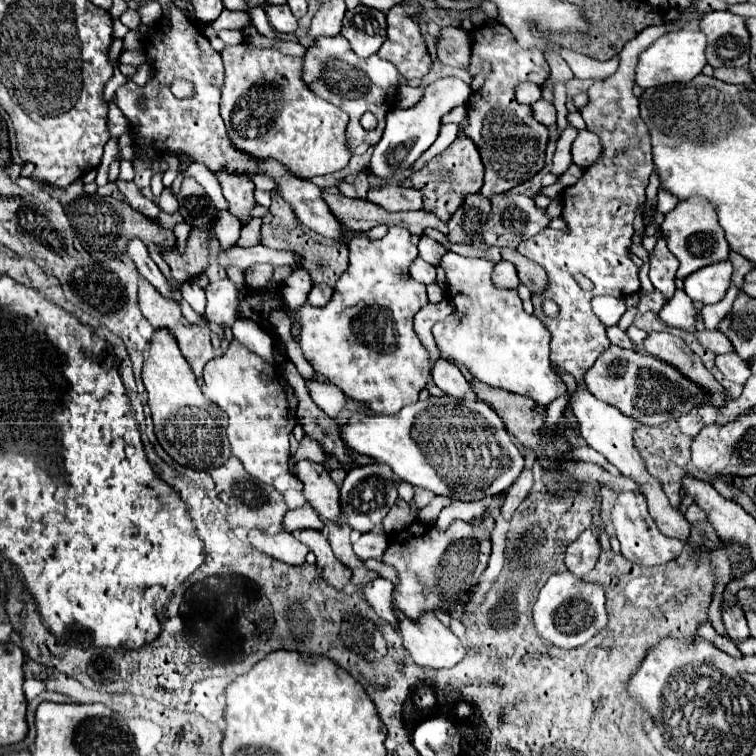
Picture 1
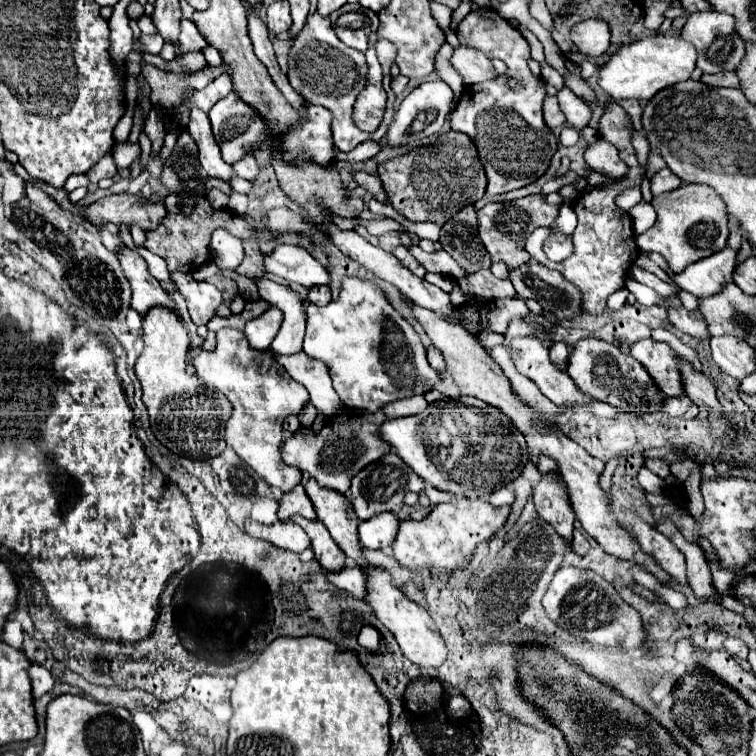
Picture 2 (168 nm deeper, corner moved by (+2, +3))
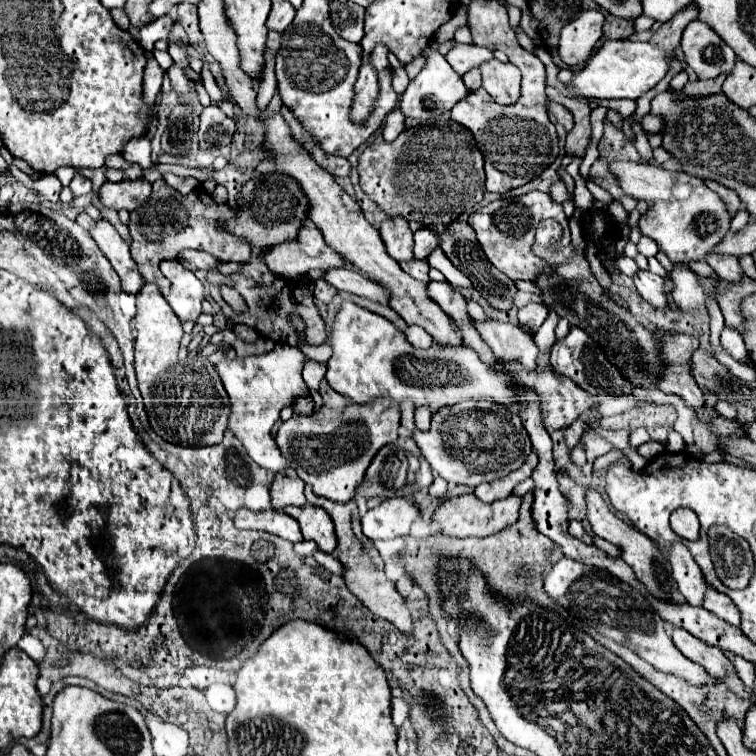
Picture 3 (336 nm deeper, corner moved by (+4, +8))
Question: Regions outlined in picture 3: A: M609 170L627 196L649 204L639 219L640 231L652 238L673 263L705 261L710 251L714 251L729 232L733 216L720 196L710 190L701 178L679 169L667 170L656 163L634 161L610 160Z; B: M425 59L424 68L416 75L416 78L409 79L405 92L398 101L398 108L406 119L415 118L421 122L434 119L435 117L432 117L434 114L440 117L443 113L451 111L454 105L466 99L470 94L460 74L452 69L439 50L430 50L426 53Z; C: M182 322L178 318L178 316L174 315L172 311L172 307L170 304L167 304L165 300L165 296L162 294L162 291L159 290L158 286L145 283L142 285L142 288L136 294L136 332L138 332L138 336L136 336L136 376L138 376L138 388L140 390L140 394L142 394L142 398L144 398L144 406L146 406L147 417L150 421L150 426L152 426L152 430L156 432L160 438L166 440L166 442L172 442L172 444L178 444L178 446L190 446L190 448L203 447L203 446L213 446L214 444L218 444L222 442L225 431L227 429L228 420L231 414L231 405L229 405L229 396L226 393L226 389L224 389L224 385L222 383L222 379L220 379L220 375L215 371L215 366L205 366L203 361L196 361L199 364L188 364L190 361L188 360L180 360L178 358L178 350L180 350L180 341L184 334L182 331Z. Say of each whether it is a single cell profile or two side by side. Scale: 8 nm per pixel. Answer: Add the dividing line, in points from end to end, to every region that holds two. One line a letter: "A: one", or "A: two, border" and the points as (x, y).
A: one
B: one
C: one

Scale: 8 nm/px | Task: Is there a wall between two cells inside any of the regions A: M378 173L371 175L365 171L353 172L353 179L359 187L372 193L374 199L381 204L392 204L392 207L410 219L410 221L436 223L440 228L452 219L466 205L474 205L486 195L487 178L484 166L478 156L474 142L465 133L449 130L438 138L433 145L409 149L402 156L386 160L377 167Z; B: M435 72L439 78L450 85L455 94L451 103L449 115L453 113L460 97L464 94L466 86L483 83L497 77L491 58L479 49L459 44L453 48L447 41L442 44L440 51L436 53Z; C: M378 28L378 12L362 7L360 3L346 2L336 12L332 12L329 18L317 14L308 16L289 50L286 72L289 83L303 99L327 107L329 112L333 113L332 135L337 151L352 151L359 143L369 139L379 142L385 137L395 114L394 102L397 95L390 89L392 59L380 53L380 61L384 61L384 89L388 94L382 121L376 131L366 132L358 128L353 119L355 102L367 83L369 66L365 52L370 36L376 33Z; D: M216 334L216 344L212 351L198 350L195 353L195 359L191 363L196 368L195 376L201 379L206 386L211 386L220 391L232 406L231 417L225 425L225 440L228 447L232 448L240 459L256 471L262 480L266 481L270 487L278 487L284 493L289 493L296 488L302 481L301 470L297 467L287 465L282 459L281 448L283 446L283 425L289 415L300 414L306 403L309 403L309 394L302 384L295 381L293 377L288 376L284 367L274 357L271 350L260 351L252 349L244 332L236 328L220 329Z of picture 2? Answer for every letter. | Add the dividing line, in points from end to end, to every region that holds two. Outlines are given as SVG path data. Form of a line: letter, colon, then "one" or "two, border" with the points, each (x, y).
A: two, border (376, 174), (381, 180), (389, 203)
B: two, border (454, 48), (449, 62), (460, 75), (465, 86)
C: two, border (329, 18), (330, 26), (335, 34), (348, 46), (364, 53)
D: one

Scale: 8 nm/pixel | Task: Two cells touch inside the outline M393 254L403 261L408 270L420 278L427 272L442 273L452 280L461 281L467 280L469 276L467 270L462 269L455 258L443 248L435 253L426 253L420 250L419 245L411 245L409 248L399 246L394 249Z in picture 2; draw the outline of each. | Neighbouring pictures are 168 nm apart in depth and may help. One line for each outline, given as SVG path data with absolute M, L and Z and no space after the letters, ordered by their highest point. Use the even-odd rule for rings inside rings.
M411 245L410 253L416 257L416 260L423 265L426 272L442 273L452 280L467 280L469 273L462 269L455 258L452 257L445 249L441 248L435 253L426 253L420 250L419 245Z
M404 246L396 247L393 254L400 258L400 261L403 261L404 266L412 271L414 275L417 275L417 277L423 278L427 274L426 269L416 260L416 257L410 253L409 248Z

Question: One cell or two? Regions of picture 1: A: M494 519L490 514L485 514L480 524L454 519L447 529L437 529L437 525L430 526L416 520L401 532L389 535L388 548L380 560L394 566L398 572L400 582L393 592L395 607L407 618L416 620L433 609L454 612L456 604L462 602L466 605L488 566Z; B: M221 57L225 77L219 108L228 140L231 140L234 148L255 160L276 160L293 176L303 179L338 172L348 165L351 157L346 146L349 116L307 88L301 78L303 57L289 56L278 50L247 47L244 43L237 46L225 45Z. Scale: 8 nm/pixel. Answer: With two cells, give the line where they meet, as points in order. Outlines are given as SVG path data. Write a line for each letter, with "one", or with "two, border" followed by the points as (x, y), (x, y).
A: one
B: one

